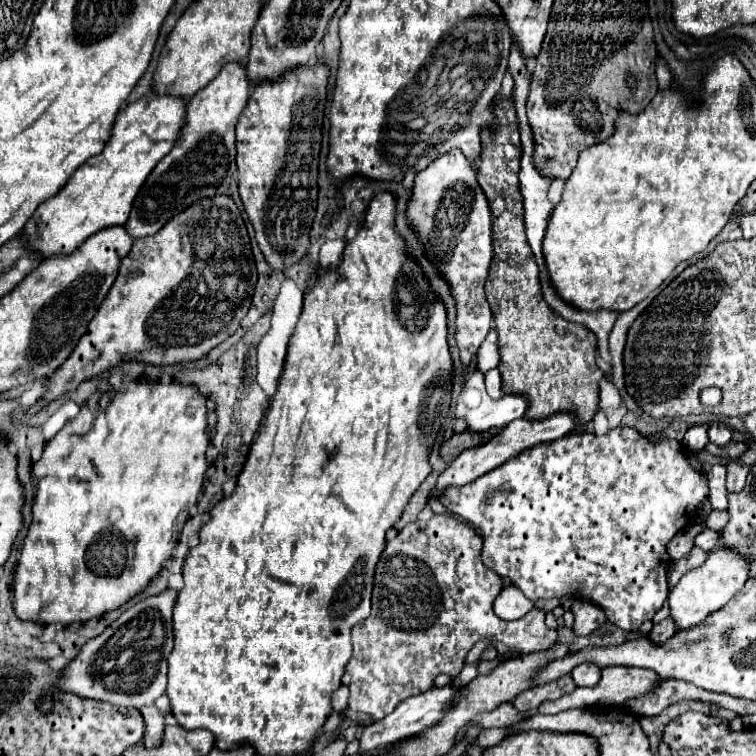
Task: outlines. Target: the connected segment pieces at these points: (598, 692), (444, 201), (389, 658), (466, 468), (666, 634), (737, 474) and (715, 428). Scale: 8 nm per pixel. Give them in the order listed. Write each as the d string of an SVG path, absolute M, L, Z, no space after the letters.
M606 666L602 668L602 680L598 686L594 688L576 688L572 694L566 694L558 700L548 700L544 704L538 706L540 714L558 714L570 708L582 708L582 710L590 710L600 706L618 706L624 704L630 698L638 698L642 694L648 694L652 690L656 690L660 686L660 676L656 676L656 672L648 670L648 668L636 668L636 666Z
M452 150L450 154L440 156L434 160L426 170L422 170L412 188L412 196L408 200L406 208L406 222L410 224L410 230L416 234L418 242L424 246L426 258L438 268L438 274L448 280L450 294L456 302L456 344L460 350L460 362L464 368L468 368L486 338L488 330L492 328L492 312L490 304L484 296L484 280L488 278L488 268L492 262L492 214L488 208L488 200L482 192L482 188L476 182L476 172L468 160L464 160L462 152Z
M434 516L428 522L416 520L412 524L406 524L396 538L386 542L374 574L372 614L352 628L354 654L346 666L346 672L352 676L348 700L350 710L366 714L372 720L382 720L402 700L418 696L420 692L432 688L438 674L458 676L470 648L486 636L490 636L492 642L500 644L500 658L504 660L512 658L514 654L530 654L556 644L558 632L544 624L546 614L538 608L512 622L500 620L494 614L492 602L502 590L502 578L484 566L480 552L482 538L452 516Z
M560 412L560 414L554 414L550 416L548 420L526 420L526 418L520 418L520 420L512 420L512 424L508 424L500 434L496 434L488 444L482 444L482 446L476 446L476 448L468 448L464 450L438 478L438 484L436 484L436 490L432 492L434 498L438 498L438 494L446 488L446 486L462 486L462 484L468 484L468 482L474 482L476 478L480 478L482 474L502 466L504 462L512 460L512 456L518 456L522 450L528 450L536 444L542 444L542 442L552 442L560 436L566 436L570 430L574 430L576 426L576 416L570 414L570 412Z
M668 616L668 618L662 620L660 624L654 624L654 628L650 630L648 638L650 638L654 644L662 644L662 642L666 642L668 638L672 638L674 632L676 632L676 628L674 628L674 624L672 624L672 618Z
M732 462L728 464L728 492L740 492L746 484L746 476L748 476L748 468L738 464L738 462Z
M710 424L708 436L716 446L726 446L732 440L732 430L726 424Z

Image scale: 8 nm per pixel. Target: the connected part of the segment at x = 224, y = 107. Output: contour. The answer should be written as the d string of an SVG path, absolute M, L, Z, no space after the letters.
M228 64L204 92L198 92L188 100L186 124L178 144L174 144L168 156L156 164L134 198L130 216L124 224L124 230L132 238L154 236L172 216L184 212L190 204L216 194L228 194L230 186L236 184L234 126L250 98L250 88L252 84L248 84L248 76L244 76L244 64Z

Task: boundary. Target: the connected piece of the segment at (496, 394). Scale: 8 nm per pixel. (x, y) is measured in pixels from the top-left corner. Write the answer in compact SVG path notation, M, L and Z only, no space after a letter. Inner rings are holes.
M496 368L490 370L490 372L486 372L486 392L494 400L498 400L498 398L504 396L504 392L502 392L502 378L500 378L500 372Z

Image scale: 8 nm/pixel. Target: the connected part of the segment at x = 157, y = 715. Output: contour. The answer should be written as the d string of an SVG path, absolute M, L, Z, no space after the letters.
M146 706L140 710L144 716L144 736L142 736L142 744L144 748L156 748L162 742L164 736L164 714L156 708L156 706Z

